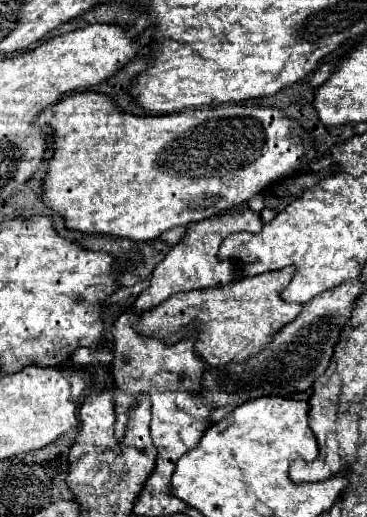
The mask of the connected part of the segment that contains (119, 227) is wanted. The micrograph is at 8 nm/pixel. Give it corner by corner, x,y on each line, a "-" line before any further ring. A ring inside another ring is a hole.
75,93
65,97
63,101
47,107
39,119
37,125
43,127
47,125
51,129
51,137
53,137
53,157
49,159
49,169
43,177
43,193
39,195
39,199
53,209
55,213
59,213
65,219
65,227
69,231
81,231
81,233
95,233
95,235
111,235
111,237
119,237
119,239
131,239
131,241
151,241
161,237
163,231
177,227
177,225
189,225
193,221
201,221
207,219
223,209
231,209
235,205
245,203
247,199
251,199
255,193
263,191
271,181
281,179
281,177
289,177
301,171
301,167
305,165
305,149
309,145
313,145
313,135
311,131
301,129
295,121
289,121
283,117
283,113
279,109
271,109
271,107
243,107
243,105
219,105
219,107
201,107
201,109
185,109
181,113
169,113
169,115
129,115
129,113
121,113
113,101
103,95
103,93
-
219,195
219,201
209,207
209,209
189,209
187,203
199,203
205,197
213,197

